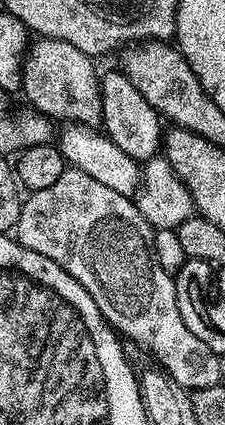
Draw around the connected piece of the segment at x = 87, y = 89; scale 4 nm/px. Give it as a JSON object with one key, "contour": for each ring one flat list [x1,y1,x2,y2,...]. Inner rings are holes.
{"contour":[[40,36,34,41,27,47,27,55,23,59,21,91,29,101,27,103,51,121,99,127,103,102,100,74,96,72,93,57,66,40]]}

